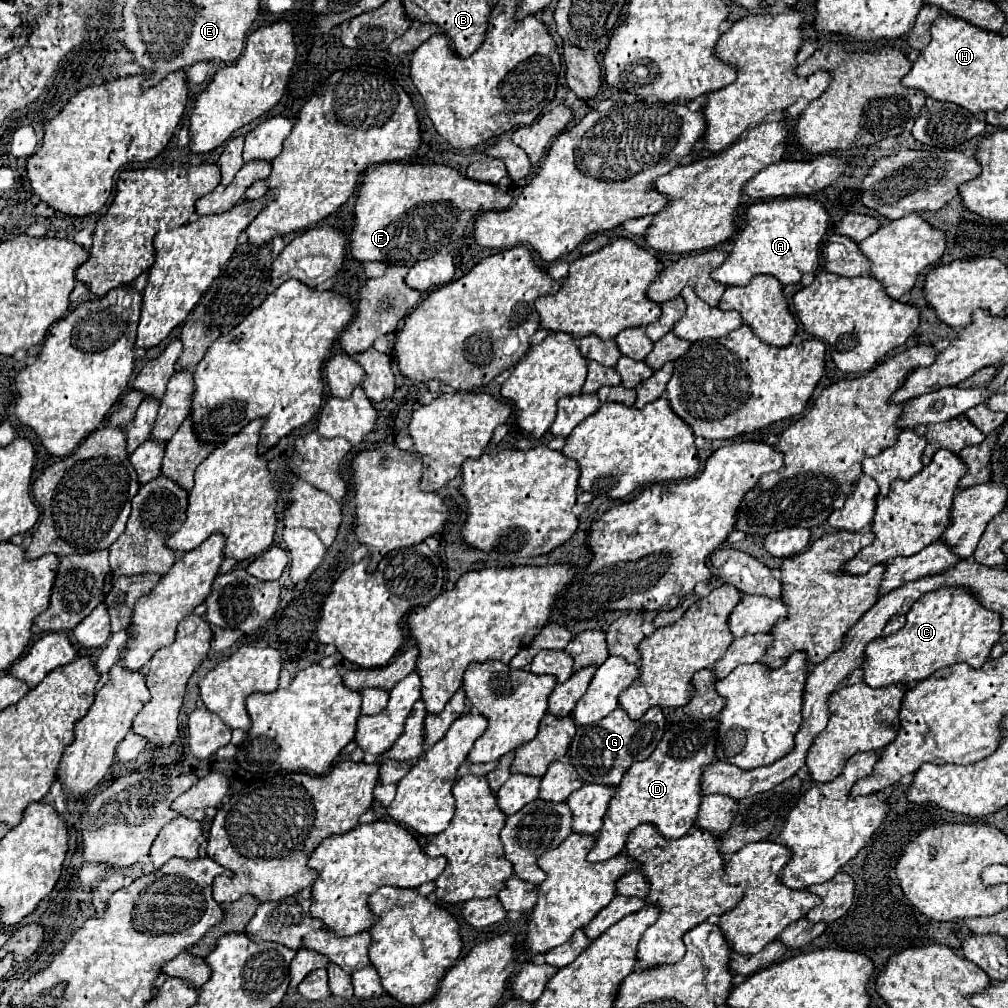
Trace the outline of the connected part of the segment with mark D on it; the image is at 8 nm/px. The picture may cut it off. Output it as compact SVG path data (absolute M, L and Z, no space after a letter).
M699 720L699 724L669 728L647 760L631 764L609 802L603 826L587 854L589 862L605 862L621 854L627 834L645 822L657 826L657 832L667 840L677 840L693 828L695 812L699 812L701 804L701 768L715 762L715 728L717 720Z

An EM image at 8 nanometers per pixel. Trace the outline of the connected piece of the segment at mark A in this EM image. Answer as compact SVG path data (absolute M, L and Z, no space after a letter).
M777 198L767 202L755 202L743 212L743 224L737 230L733 238L733 248L725 262L711 272L711 278L725 286L747 286L753 276L757 274L771 274L775 276L783 286L797 284L803 274L815 272L819 268L819 254L821 254L821 238L825 236L825 230L829 226L829 216L825 208L811 200L811 198Z

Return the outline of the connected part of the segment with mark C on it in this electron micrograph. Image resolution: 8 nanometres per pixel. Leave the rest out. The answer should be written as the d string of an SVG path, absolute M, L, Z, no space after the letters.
M941 588L939 592L929 592L923 594L907 612L907 622L905 626L889 636L877 638L867 644L865 654L863 654L863 682L871 688L879 686L889 686L889 684L911 684L929 678L935 670L957 664L957 662L967 662L971 668L981 668L983 662L987 660L993 644L1001 638L1001 620L997 612L985 610L973 596L971 592L963 592L963 588Z

